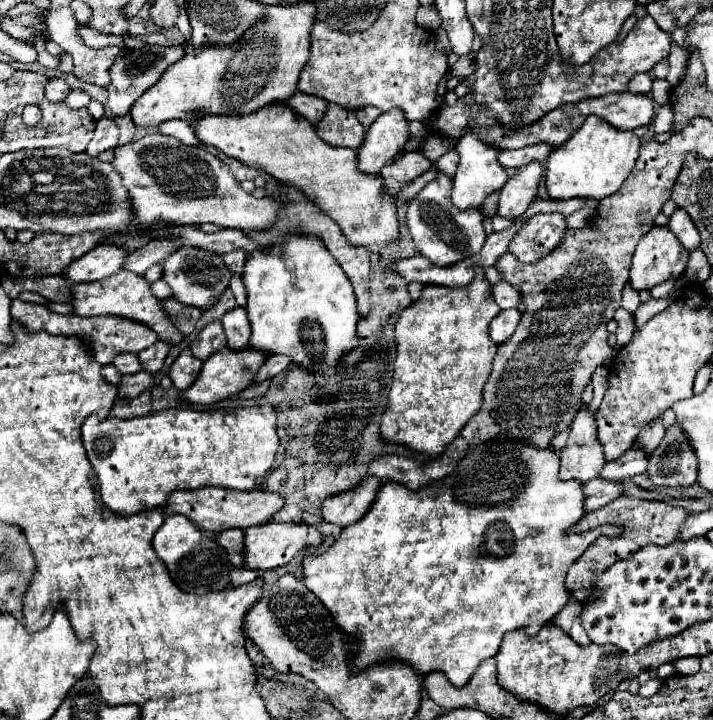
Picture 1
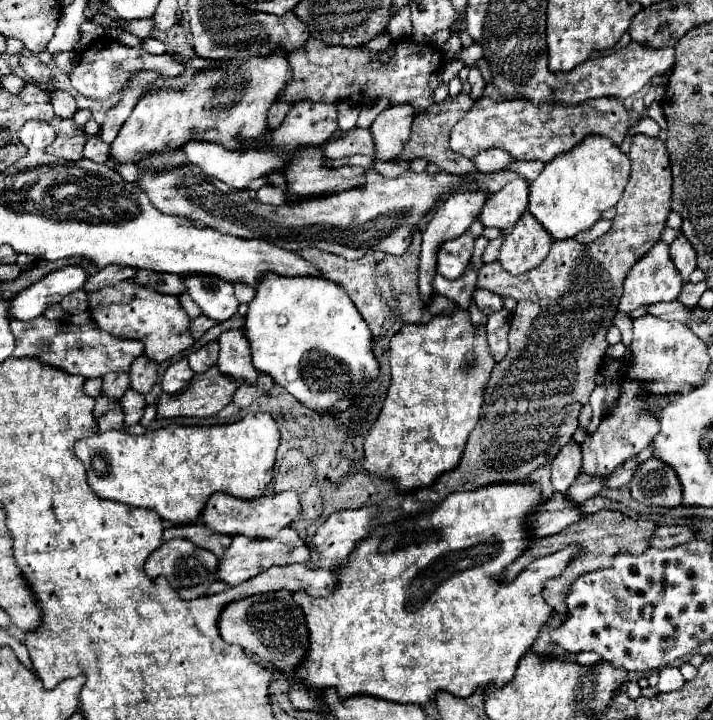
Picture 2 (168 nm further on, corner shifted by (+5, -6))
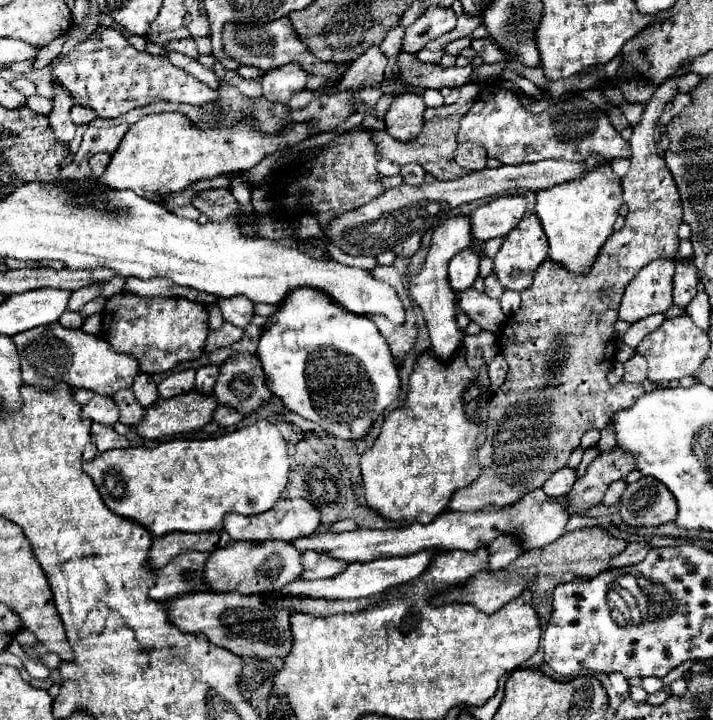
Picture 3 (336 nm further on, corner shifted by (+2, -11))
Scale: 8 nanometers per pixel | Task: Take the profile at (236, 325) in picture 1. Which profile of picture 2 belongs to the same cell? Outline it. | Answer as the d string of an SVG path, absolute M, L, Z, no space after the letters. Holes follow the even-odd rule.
M228 329L220 335L220 359L218 369L234 379L244 379L254 383L258 371L250 363L250 345L242 329Z

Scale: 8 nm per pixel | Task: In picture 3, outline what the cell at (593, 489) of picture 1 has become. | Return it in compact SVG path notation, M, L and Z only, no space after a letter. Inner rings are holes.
M497 536L497 540L493 540L493 544L489 546L487 570L501 570L509 566L519 554L523 554L523 550L521 550L521 544L517 544L517 538Z

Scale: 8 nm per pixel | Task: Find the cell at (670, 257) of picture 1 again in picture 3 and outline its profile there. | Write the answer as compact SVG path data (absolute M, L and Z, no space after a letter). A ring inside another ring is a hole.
M653 260L629 282L619 308L619 320L637 322L657 312L669 310L673 292L673 260Z

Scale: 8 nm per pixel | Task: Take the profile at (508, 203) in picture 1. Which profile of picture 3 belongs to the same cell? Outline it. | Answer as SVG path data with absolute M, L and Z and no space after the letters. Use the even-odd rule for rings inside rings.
M499 196L471 214L471 234L475 240L507 236L525 216L527 202L523 196Z

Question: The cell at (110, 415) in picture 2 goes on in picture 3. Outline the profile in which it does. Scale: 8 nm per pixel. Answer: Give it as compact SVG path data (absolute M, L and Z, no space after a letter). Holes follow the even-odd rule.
M93 424L91 426L91 442L95 444L97 452L107 452L113 448L127 448L127 438L119 436L111 426Z

